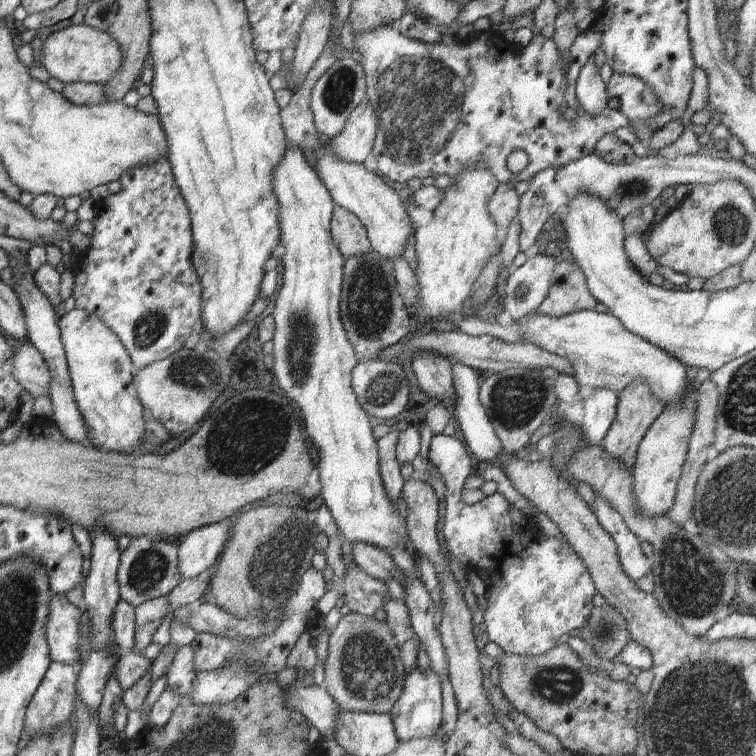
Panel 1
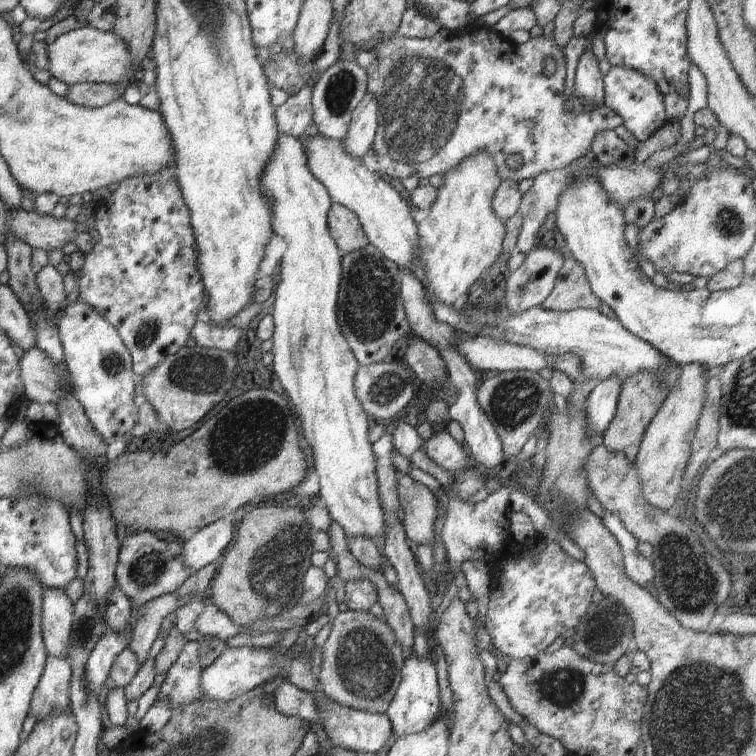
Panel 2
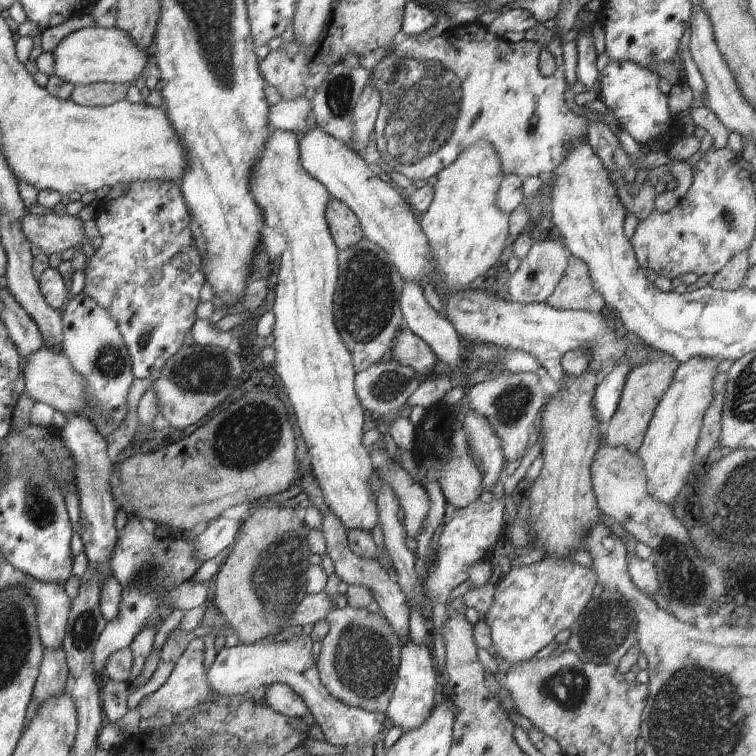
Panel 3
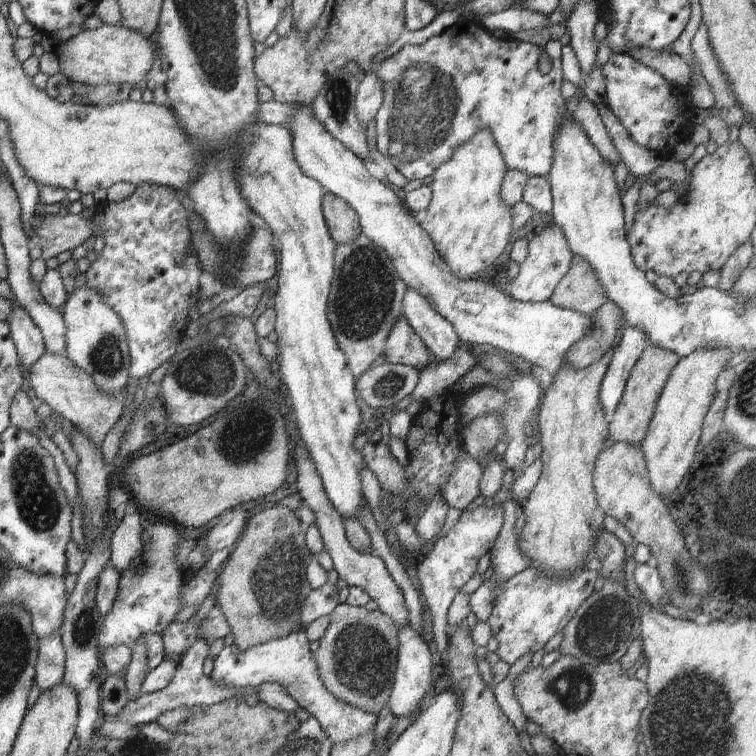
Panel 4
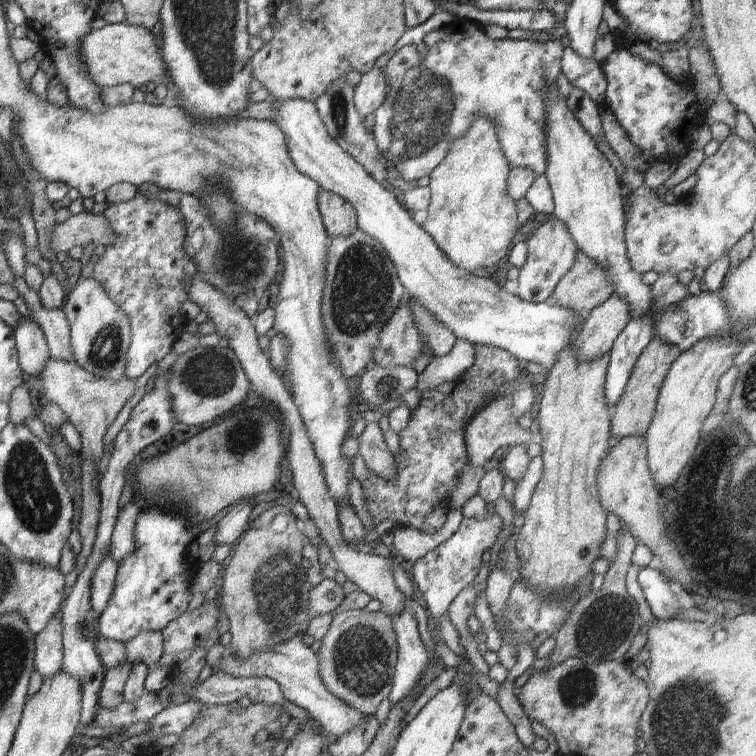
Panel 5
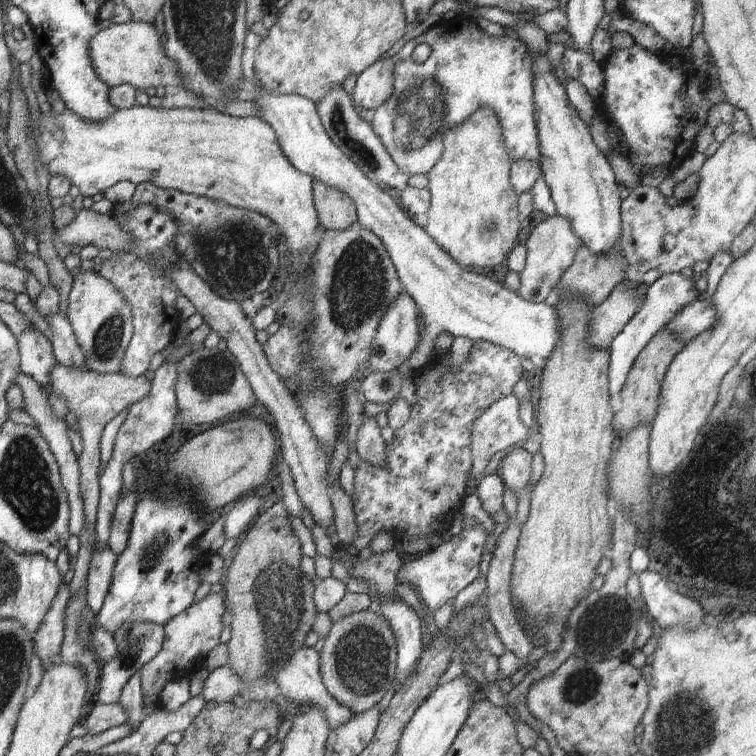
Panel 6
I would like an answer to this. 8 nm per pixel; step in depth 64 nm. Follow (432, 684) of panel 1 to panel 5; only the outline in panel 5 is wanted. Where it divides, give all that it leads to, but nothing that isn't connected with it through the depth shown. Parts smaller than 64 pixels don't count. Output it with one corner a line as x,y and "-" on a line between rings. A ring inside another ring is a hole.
405,609
390,618
397,638
397,660
393,666
395,673
389,694
394,704
403,701
414,689
417,689
429,658
411,611

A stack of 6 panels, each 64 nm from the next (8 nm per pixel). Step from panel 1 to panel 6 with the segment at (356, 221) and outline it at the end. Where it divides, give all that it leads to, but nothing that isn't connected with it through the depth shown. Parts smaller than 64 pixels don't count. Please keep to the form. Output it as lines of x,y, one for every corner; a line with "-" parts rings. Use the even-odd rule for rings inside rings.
313,179
313,193
322,230
344,230
357,221
356,205
341,190

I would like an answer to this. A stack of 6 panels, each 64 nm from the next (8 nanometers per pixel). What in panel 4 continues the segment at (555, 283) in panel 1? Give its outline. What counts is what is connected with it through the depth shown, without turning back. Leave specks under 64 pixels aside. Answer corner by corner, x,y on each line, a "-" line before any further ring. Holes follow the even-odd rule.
574,255
570,270
560,280
549,301
557,307
590,316
607,299
592,265
580,255

